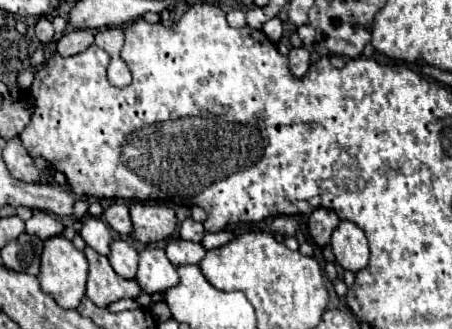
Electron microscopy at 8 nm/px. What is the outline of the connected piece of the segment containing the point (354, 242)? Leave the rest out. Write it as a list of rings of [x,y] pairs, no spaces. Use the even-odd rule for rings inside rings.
[[[341,220],[333,230],[331,248],[335,252],[337,262],[351,272],[359,272],[369,262],[369,246],[363,230],[349,220]]]

